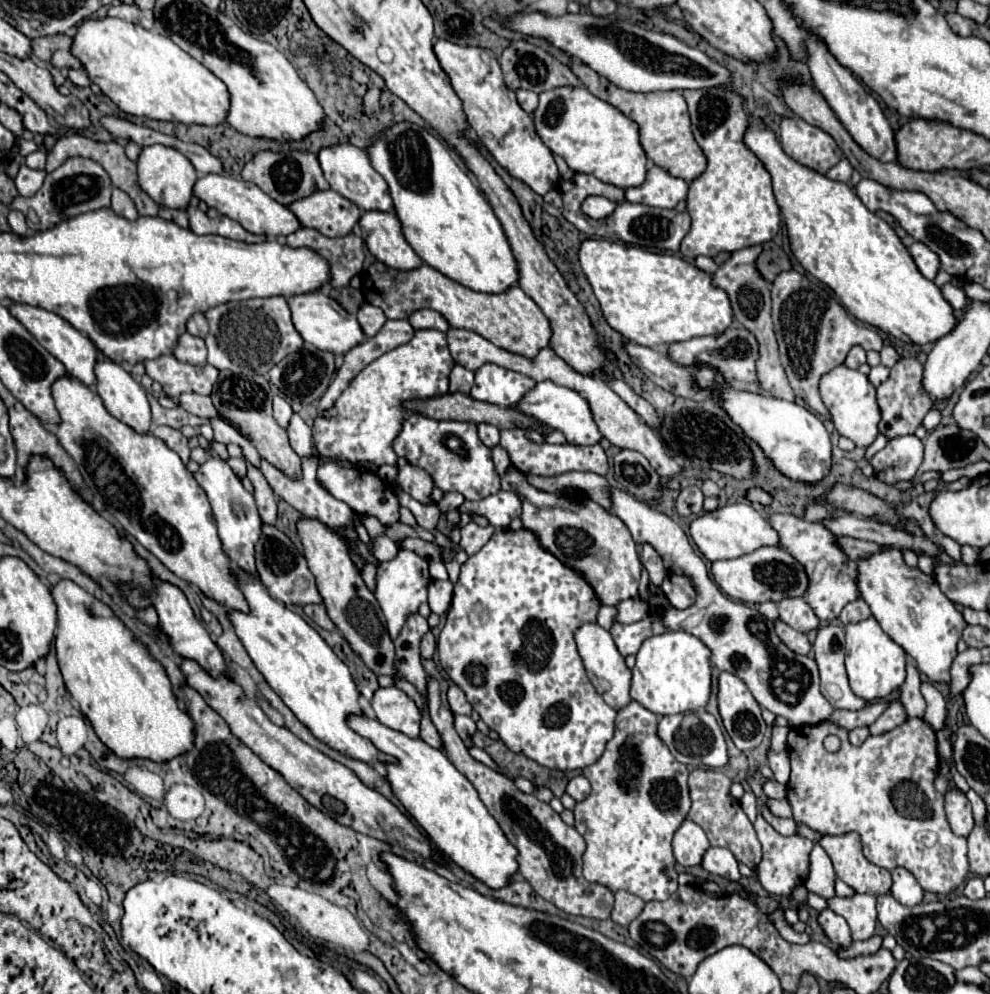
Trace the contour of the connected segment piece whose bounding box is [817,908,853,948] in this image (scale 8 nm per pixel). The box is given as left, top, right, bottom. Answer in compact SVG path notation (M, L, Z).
M825 908L819 912L819 918L817 918L819 926L823 928L823 932L827 934L827 938L839 946L849 946L853 940L851 940L851 932L849 932L849 926L845 922L845 918L841 918L839 914L835 914L833 910Z

